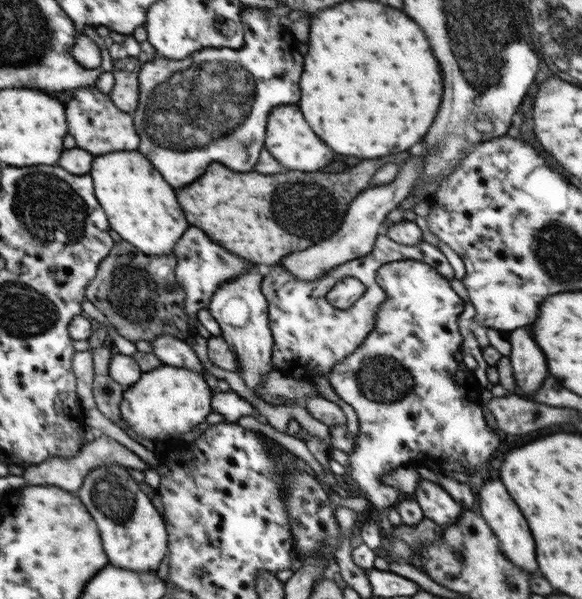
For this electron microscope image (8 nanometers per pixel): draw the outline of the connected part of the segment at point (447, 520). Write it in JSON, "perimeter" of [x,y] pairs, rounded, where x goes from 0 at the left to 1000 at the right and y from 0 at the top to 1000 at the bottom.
{"perimeter":[[[722,800],[710,833],[720,840],[729,865],[741,866],[759,881],[782,873],[797,851],[754,806],[734,800]]]}

